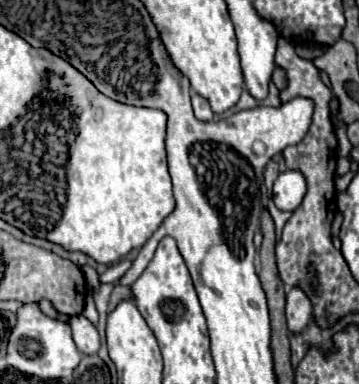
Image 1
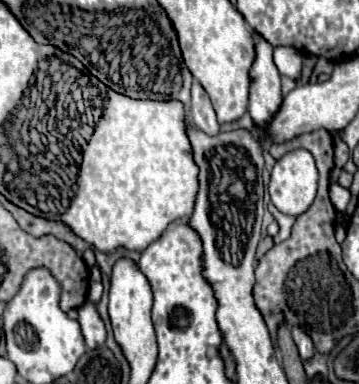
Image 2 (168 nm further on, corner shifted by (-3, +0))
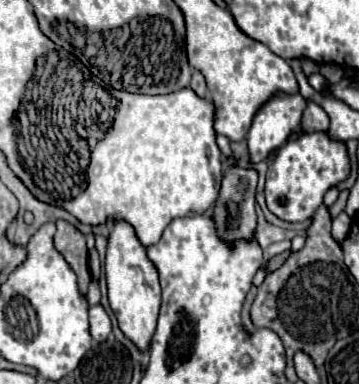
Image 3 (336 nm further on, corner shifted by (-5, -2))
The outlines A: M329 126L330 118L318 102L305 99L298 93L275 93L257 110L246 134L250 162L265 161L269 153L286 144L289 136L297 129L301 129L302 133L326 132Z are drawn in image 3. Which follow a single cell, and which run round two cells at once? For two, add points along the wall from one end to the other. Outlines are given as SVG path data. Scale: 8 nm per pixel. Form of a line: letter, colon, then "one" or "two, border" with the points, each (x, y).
A: two, border (306, 99), (301, 115), (301, 128)

